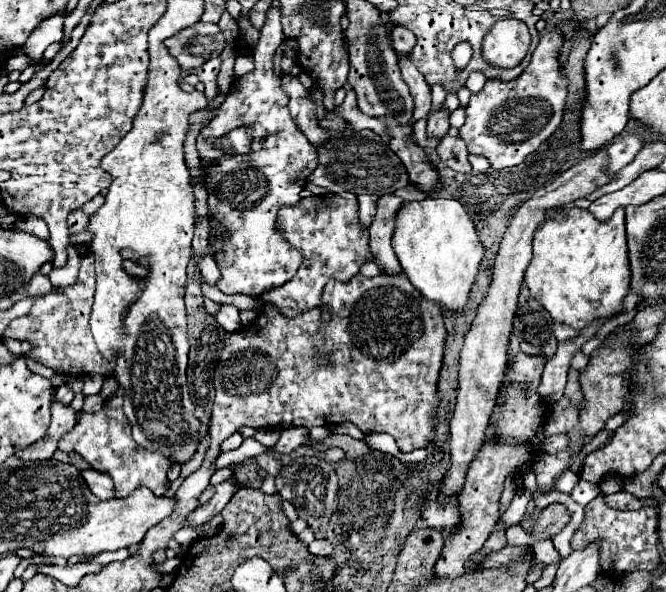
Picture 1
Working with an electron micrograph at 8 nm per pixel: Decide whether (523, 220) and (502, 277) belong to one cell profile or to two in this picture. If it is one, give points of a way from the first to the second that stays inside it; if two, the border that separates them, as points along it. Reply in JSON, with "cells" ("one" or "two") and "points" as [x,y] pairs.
{"cells":"one","points":[[506,261]]}

